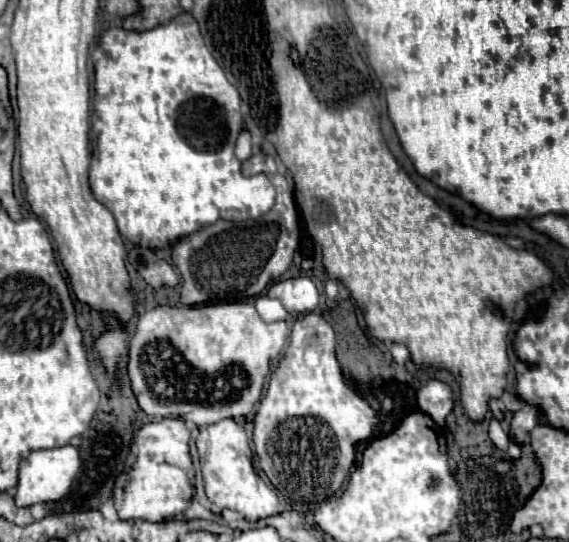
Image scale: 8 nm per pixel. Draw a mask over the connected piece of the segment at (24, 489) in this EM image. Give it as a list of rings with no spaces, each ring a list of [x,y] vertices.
[[[62,446],[62,448],[52,448],[52,450],[36,450],[32,452],[28,458],[22,460],[20,464],[20,480],[16,486],[16,506],[32,506],[38,502],[58,502],[62,500],[76,474],[82,468],[82,460],[80,454],[74,446]]]

